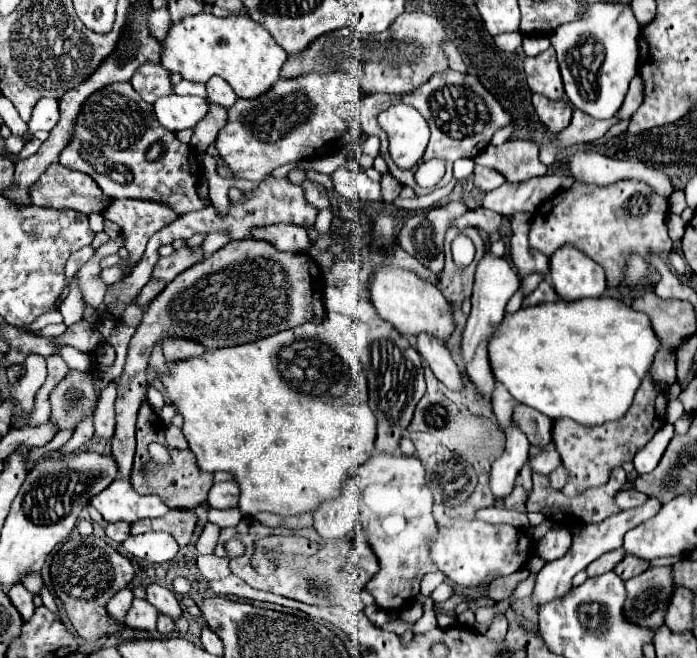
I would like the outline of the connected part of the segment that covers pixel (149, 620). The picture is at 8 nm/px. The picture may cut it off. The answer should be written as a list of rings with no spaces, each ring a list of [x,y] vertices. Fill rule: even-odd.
[[[135,599],[131,609],[123,619],[125,627],[137,631],[155,631],[157,623],[157,609],[147,599]]]

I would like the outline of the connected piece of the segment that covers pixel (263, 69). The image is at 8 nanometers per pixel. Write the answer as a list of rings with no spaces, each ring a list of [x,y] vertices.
[[[211,13],[189,15],[169,29],[161,63],[171,73],[181,73],[183,79],[207,83],[213,75],[223,77],[237,97],[257,99],[279,81],[279,71],[287,61],[287,53],[275,43],[271,33],[249,15],[215,17]]]

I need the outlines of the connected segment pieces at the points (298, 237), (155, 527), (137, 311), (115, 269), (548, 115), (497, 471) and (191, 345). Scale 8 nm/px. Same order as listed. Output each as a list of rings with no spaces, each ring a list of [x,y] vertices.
[[[269,225],[269,227],[253,227],[251,235],[255,239],[265,239],[273,243],[281,251],[295,251],[295,253],[307,253],[309,247],[309,235],[303,227],[295,225]]]
[[[169,511],[159,519],[139,519],[131,525],[131,535],[141,535],[147,531],[167,531],[183,547],[193,541],[193,531],[197,525],[195,511]]]
[[[135,301],[125,309],[125,313],[123,313],[123,317],[121,317],[123,323],[127,323],[127,325],[135,325],[135,327],[141,323],[141,319],[143,319],[143,309],[137,307]]]
[[[113,265],[113,267],[101,271],[101,279],[103,279],[107,285],[111,285],[111,283],[115,283],[115,281],[121,281],[123,277],[125,277],[125,271],[123,271],[121,265]]]
[[[533,95],[533,109],[535,109],[537,119],[541,123],[545,123],[545,127],[549,127],[549,131],[557,133],[571,123],[573,109],[563,101],[551,101],[543,95]]]
[[[513,419],[511,425],[505,429],[505,435],[507,435],[507,447],[503,455],[491,465],[491,477],[489,477],[489,487],[497,501],[503,501],[513,491],[515,477],[525,465],[531,447],[527,437],[523,435],[523,431],[517,427]]]
[[[165,339],[163,353],[165,353],[167,363],[175,363],[181,359],[191,359],[191,357],[203,355],[205,347],[195,341],[187,341],[187,339]]]

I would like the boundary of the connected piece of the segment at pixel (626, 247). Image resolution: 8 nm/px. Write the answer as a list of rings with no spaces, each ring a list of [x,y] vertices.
[[[621,181],[621,183],[611,183],[609,187],[585,187],[585,183],[573,183],[571,189],[565,189],[557,193],[547,205],[541,205],[537,213],[533,215],[531,221],[531,231],[529,231],[529,247],[541,251],[543,255],[551,257],[559,247],[563,245],[575,245],[579,251],[583,251],[589,259],[599,263],[605,269],[607,283],[609,287],[617,289],[627,283],[625,271],[627,271],[627,261],[629,255],[641,255],[643,261],[649,267],[649,273],[645,275],[645,281],[649,285],[657,285],[661,279],[655,265],[649,261],[651,255],[661,255],[671,251],[671,239],[667,235],[667,211],[669,211],[669,201],[661,195],[657,195],[649,185],[637,183],[637,181]]]

